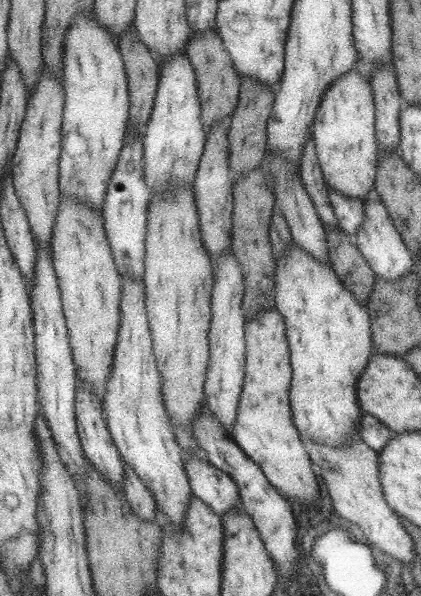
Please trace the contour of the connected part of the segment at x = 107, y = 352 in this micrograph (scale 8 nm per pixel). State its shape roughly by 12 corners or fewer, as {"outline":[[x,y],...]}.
{"outline":[[59,193],[49,244],[76,380],[101,403],[121,277],[102,211]]}

